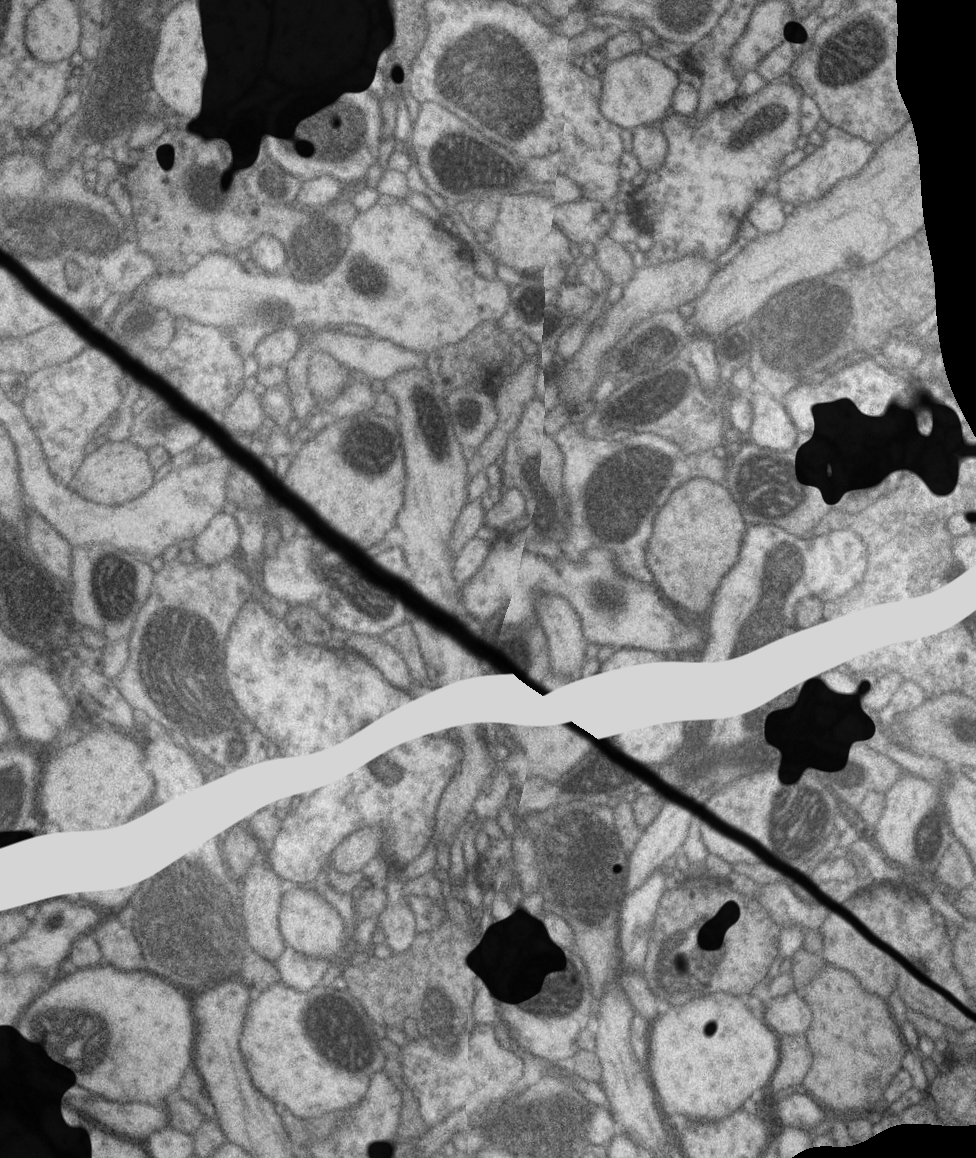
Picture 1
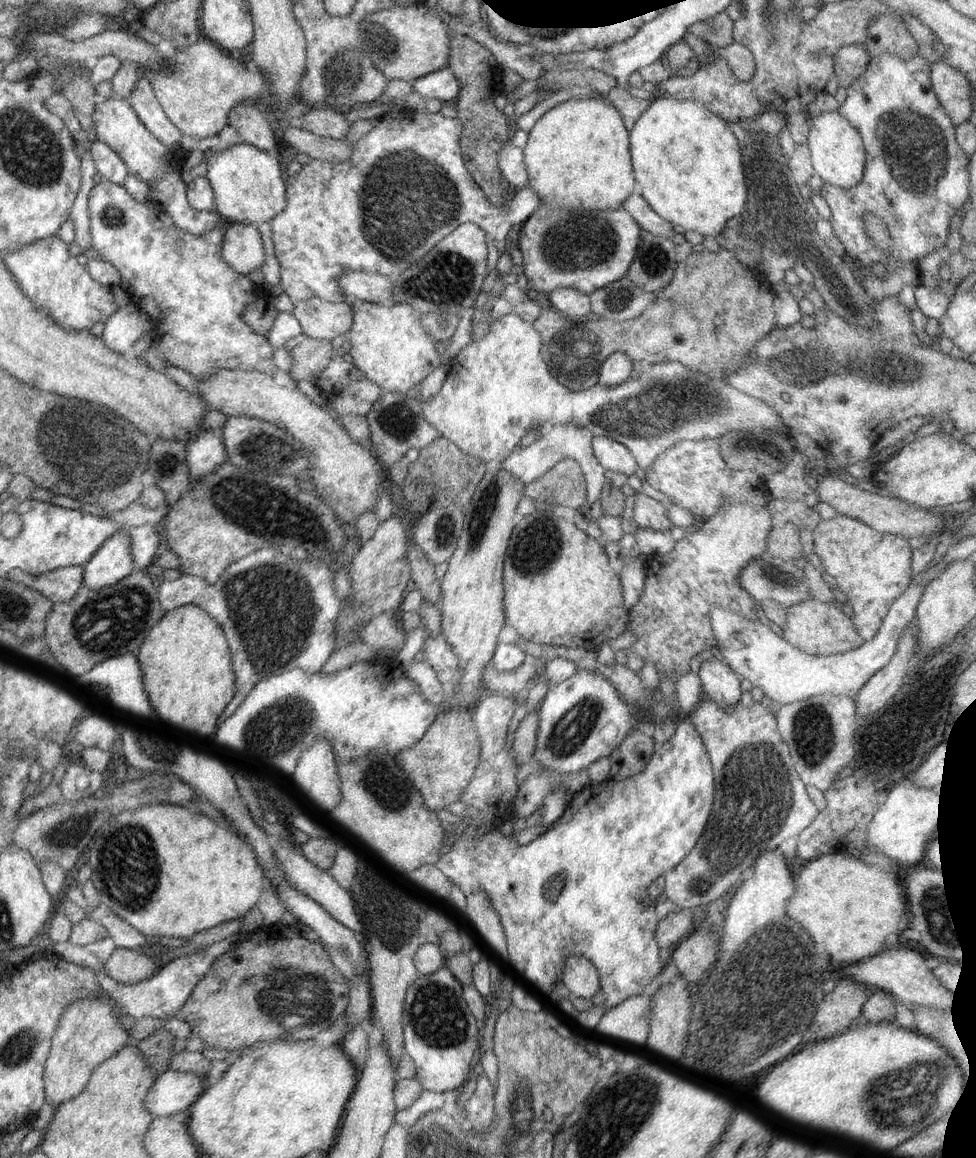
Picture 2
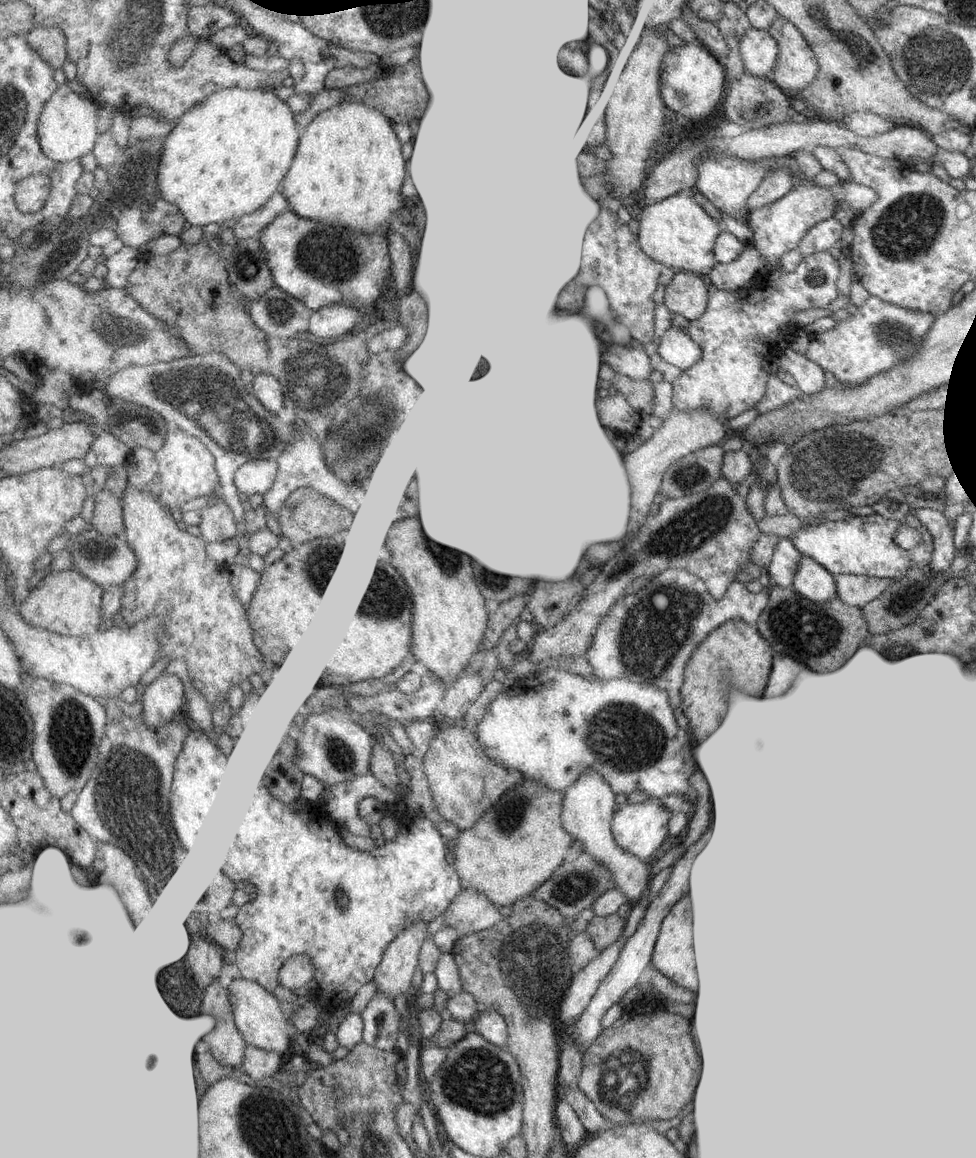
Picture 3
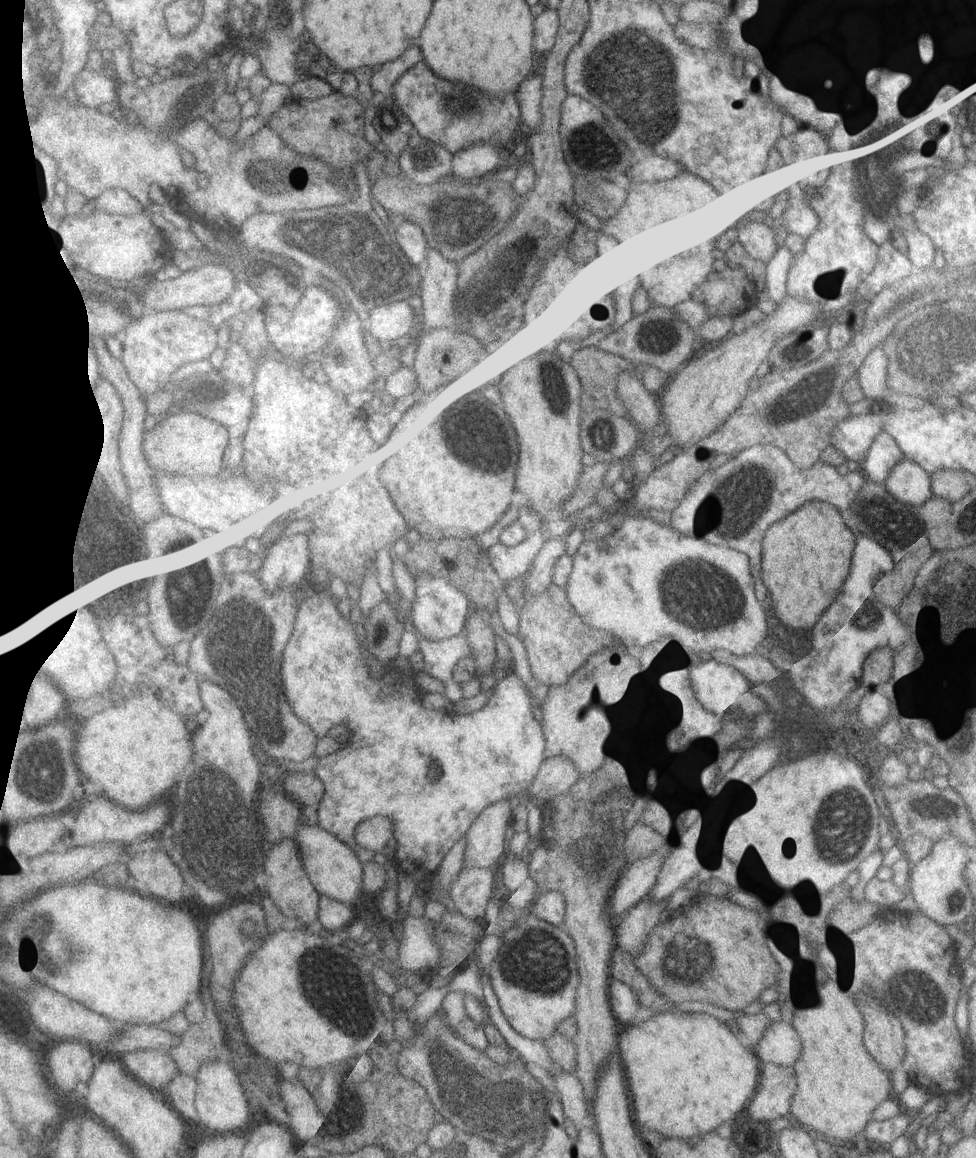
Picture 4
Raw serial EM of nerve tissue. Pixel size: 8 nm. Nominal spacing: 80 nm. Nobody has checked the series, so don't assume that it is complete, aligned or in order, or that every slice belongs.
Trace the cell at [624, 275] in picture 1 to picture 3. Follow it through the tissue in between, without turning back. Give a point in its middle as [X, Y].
[639, 393]

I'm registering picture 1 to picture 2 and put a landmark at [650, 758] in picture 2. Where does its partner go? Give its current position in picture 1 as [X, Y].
[289, 631]

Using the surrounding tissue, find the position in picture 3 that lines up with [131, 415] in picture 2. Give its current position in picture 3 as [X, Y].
[795, 440]

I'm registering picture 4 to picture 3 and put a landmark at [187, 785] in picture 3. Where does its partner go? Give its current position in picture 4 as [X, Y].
[308, 642]

